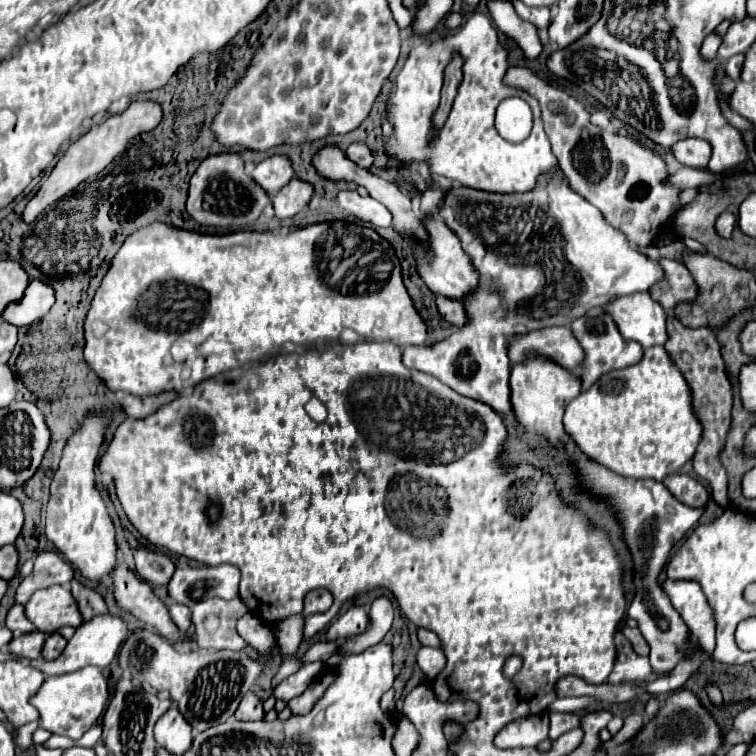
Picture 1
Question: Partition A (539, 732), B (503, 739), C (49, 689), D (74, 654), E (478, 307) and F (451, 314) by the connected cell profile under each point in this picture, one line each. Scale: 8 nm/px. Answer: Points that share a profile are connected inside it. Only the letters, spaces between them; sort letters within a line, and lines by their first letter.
A B
C
D
E
F

